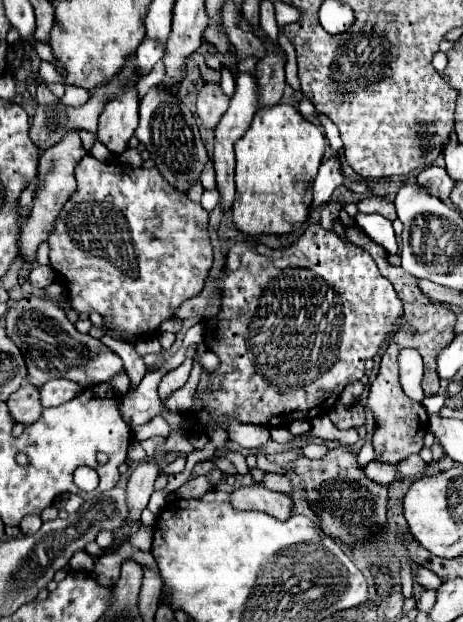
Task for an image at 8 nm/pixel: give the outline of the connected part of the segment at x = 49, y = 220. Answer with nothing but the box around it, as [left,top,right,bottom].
[19,130,87,260]

